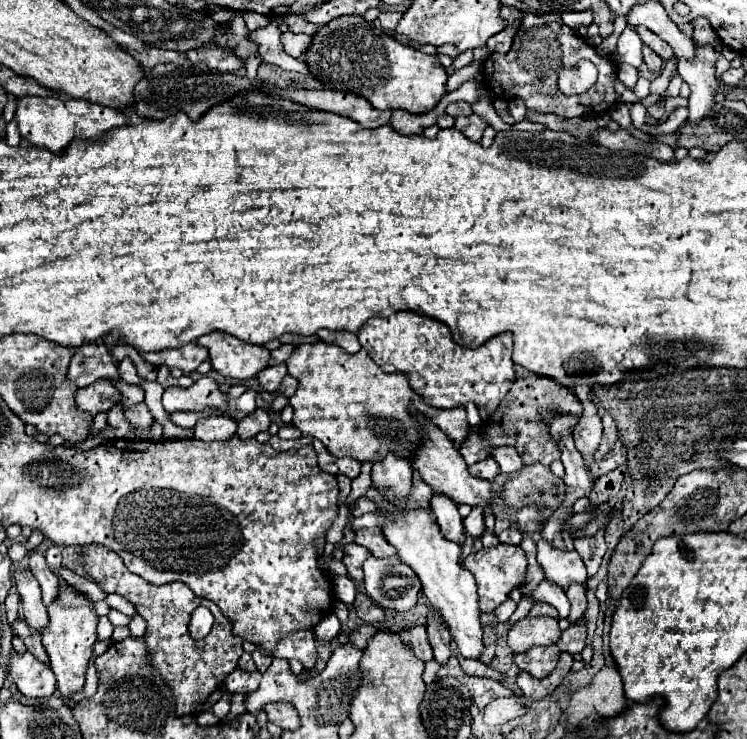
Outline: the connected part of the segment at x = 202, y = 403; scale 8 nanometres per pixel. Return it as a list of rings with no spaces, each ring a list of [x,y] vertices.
[[[202,376],[190,388],[166,388],[162,402],[166,412],[200,412],[204,408],[218,408],[226,412],[228,398],[218,390],[218,384],[212,378]]]

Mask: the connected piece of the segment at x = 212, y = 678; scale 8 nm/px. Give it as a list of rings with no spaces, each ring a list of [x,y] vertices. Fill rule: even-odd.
[[[94,544],[86,546],[84,568],[100,584],[100,588],[106,588],[108,594],[114,592],[130,600],[136,606],[138,614],[146,620],[148,630],[144,638],[146,638],[146,646],[150,648],[150,662],[154,664],[154,668],[160,670],[166,684],[174,690],[178,716],[194,714],[196,706],[204,702],[232,670],[236,670],[238,658],[244,652],[242,638],[236,638],[232,634],[230,622],[220,614],[220,608],[216,604],[212,604],[206,598],[194,596],[194,592],[190,592],[186,584],[178,584],[178,582],[170,582],[164,586],[148,584],[140,576],[128,572],[128,568],[116,556],[116,552],[106,550],[102,546],[94,546]],[[198,606],[210,608],[210,612],[214,614],[214,626],[206,638],[192,640],[188,632],[188,622]]]

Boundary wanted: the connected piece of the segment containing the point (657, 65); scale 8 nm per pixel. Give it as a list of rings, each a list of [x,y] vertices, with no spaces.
[[[644,46],[642,52],[644,52],[644,62],[646,62],[646,66],[648,66],[652,72],[658,72],[658,70],[662,68],[664,60],[662,60],[654,50],[650,50],[648,46]]]

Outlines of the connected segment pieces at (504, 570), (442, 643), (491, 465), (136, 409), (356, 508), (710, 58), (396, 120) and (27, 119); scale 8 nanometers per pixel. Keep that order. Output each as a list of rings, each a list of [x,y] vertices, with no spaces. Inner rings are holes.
[[[498,544],[492,548],[482,548],[476,554],[468,554],[462,562],[462,566],[466,570],[472,572],[472,576],[476,578],[476,586],[478,586],[478,594],[480,594],[480,612],[482,614],[490,614],[494,612],[494,608],[498,604],[502,604],[510,592],[518,586],[522,586],[524,576],[526,576],[526,554],[520,546],[512,546],[512,544]]]
[[[430,610],[428,614],[428,640],[434,650],[434,660],[444,666],[452,658],[452,648],[450,648],[450,632],[442,620],[442,614],[436,610]]]
[[[486,458],[486,460],[480,460],[480,462],[476,462],[476,464],[472,464],[470,468],[470,474],[472,476],[476,476],[476,478],[482,478],[482,480],[488,480],[488,482],[492,482],[496,476],[498,476],[498,464],[496,464],[496,460],[494,458]]]
[[[142,402],[142,404],[136,404],[136,406],[130,406],[130,408],[124,408],[124,416],[126,420],[138,430],[138,432],[144,432],[146,428],[152,426],[154,418],[148,410],[148,406]]]
[[[358,498],[354,504],[352,504],[352,516],[362,516],[366,512],[376,512],[376,504],[370,502],[368,498]]]
[[[696,44],[696,56],[692,60],[678,58],[678,74],[690,86],[692,94],[688,98],[688,122],[698,122],[714,106],[716,82],[716,60],[718,54],[712,46]]]
[[[442,98],[442,102],[440,102],[434,110],[430,110],[430,112],[426,112],[426,114],[420,114],[420,116],[408,114],[408,112],[404,112],[404,110],[394,110],[394,114],[392,114],[392,118],[390,118],[390,126],[392,126],[396,132],[404,134],[404,136],[422,134],[424,128],[436,124],[436,120],[444,114],[444,110],[446,110],[448,104],[450,104],[450,102],[448,102],[446,98]]]
[[[60,96],[18,98],[16,120],[18,120],[20,134],[24,140],[32,142],[34,146],[46,146],[50,152],[58,152],[58,154],[62,154],[68,148],[68,144],[76,138],[100,140],[112,128],[120,128],[128,124],[128,118],[122,110],[94,104],[80,98],[70,98],[70,96],[64,96],[64,100]]]

